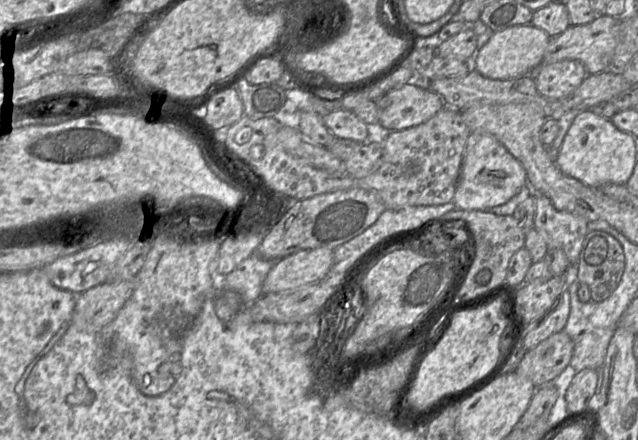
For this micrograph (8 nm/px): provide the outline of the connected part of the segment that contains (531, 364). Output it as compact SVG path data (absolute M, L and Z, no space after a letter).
M562 330L528 350L515 372L531 380L535 387L542 386L564 371L573 351L573 340Z

